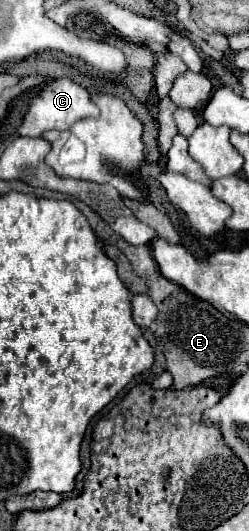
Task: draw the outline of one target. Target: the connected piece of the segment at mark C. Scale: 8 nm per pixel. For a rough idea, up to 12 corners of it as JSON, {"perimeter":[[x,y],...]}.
{"perimeter":[[68,76],[32,100],[20,136],[70,128],[96,116],[84,86]]}

